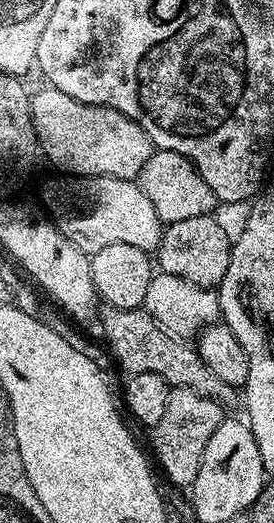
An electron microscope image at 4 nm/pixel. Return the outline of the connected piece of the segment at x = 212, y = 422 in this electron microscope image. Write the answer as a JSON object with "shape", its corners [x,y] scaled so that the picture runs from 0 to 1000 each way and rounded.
{"shape":[[[628,744],[624,750],[617,750],[613,761],[606,763],[606,786],[591,792],[591,803],[584,803],[573,813],[551,815],[547,836],[551,836],[551,828],[555,828],[555,859],[558,859],[562,864],[569,864],[569,881],[573,881],[573,883],[566,881],[566,887],[577,891],[577,897],[580,897],[577,887],[584,887],[584,897],[588,897],[591,902],[602,904],[606,910],[613,910],[613,920],[617,920],[620,925],[628,925],[628,927],[672,927],[672,931],[701,929],[701,925],[708,924],[708,916],[723,916],[723,893],[737,893],[737,870],[752,862],[752,847],[766,847],[766,832],[781,832],[781,824],[796,824],[796,816],[821,803],[825,803],[821,776],[799,774],[792,771],[792,767],[785,767],[781,763],[752,763],[752,755],[723,755],[723,748],[693,748],[690,744]]]}

